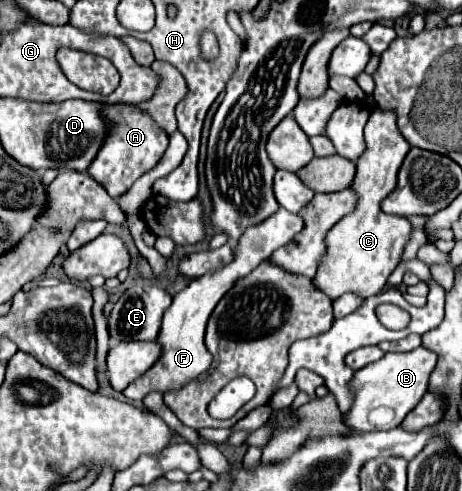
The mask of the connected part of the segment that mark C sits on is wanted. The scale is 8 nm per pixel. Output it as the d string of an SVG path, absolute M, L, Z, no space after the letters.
M379 107L371 111L365 125L365 143L367 151L357 159L357 175L351 185L357 195L357 205L327 233L327 255L313 277L313 283L331 299L341 297L343 293L371 297L383 291L389 275L401 263L401 255L413 233L409 219L381 211L381 201L395 189L399 167L411 149L397 129L393 111L379 111Z

